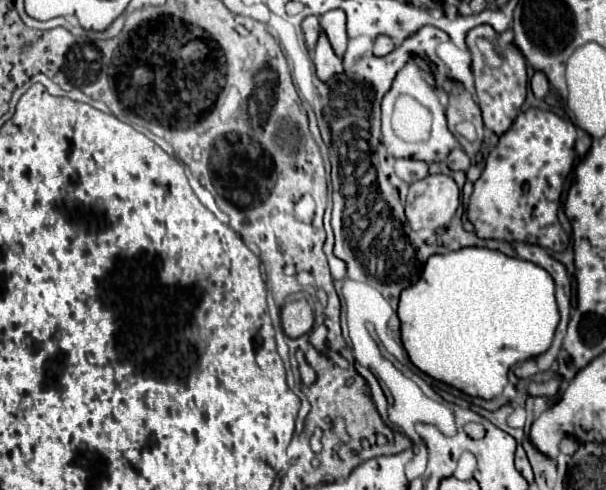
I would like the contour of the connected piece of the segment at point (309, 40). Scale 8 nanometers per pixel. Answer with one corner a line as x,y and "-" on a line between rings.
308,16
304,22
302,22
302,30
304,30
304,36
306,36
306,44
310,50
314,50
316,46
316,40
318,40
318,34
320,34
320,22
316,16

